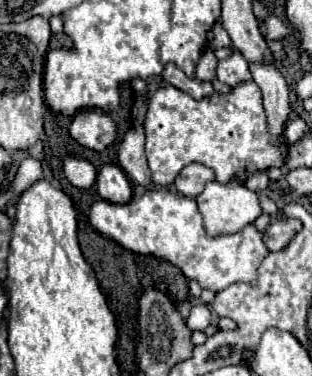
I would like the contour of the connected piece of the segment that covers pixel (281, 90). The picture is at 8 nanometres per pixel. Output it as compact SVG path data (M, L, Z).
M250 64L250 72L258 88L262 90L264 110L268 118L268 130L272 140L276 140L284 132L284 122L290 114L290 98L288 86L274 64Z

